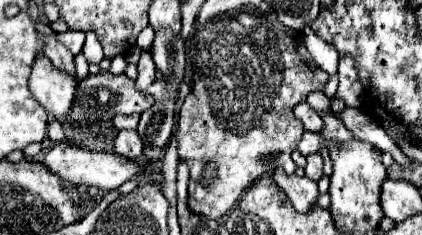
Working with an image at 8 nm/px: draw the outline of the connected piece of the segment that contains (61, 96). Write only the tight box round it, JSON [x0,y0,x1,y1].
[30,54,76,118]

